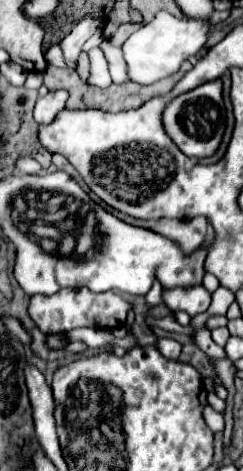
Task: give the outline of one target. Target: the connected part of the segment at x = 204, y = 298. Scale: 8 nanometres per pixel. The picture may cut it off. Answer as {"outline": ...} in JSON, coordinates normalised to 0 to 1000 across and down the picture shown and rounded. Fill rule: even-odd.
{"outline":[[[778,607],[778,616],[671,616],[671,641],[712,662],[753,658],[778,671],[802,671],[860,654],[868,624],[835,607]]]}

